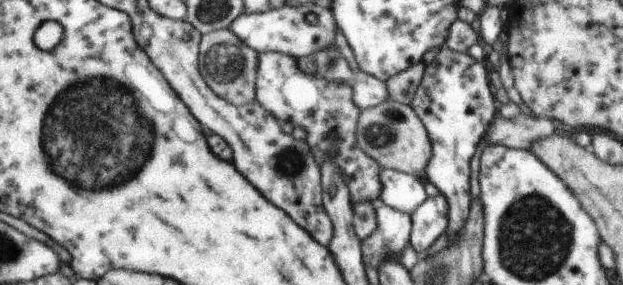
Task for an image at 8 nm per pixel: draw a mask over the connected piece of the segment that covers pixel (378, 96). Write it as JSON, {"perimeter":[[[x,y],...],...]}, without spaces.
{"perimeter":[[[359,71],[351,81],[353,99],[360,111],[371,109],[390,99],[389,87],[378,77]]]}

